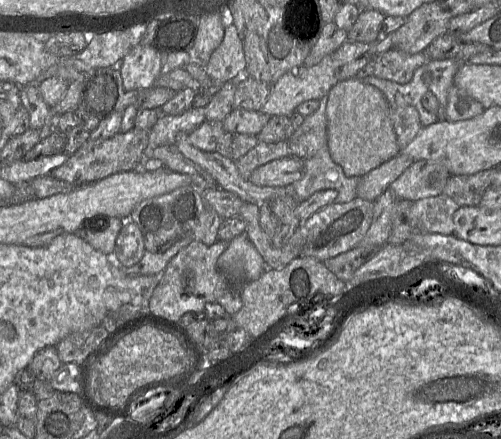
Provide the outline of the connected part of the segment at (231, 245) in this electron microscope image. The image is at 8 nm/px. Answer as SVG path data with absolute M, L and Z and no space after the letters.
M245 233L228 242L216 266L232 288L241 288L258 279L267 269L264 259Z

